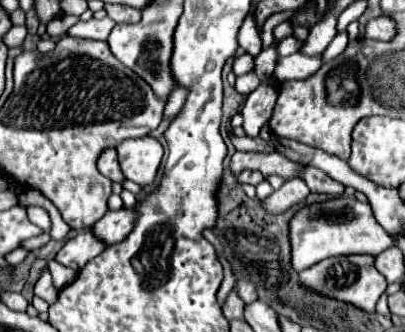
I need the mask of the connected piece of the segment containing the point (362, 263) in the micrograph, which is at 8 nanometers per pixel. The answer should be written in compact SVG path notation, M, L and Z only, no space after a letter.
M343 255L343 257L329 257L325 261L319 261L317 265L305 269L299 273L301 283L307 289L315 289L321 291L323 295L353 303L355 307L363 309L363 311L375 311L375 305L379 301L379 297L383 295L383 291L387 289L387 281L385 277L375 269L371 255Z

